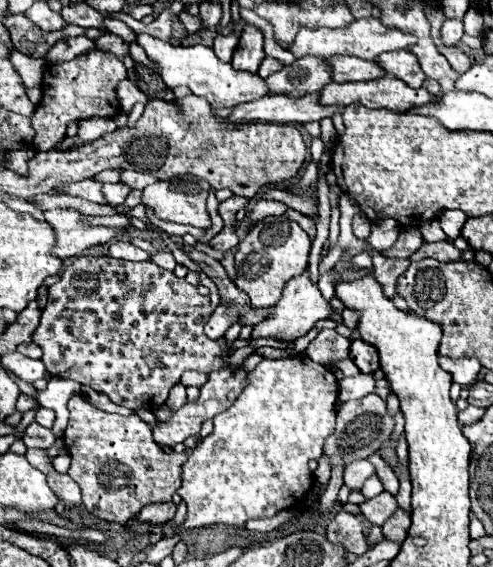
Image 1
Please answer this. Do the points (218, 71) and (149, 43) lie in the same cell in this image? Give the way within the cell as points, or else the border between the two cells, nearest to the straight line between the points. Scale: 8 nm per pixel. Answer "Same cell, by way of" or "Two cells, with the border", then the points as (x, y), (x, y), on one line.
Same cell, by way of (182, 60)

